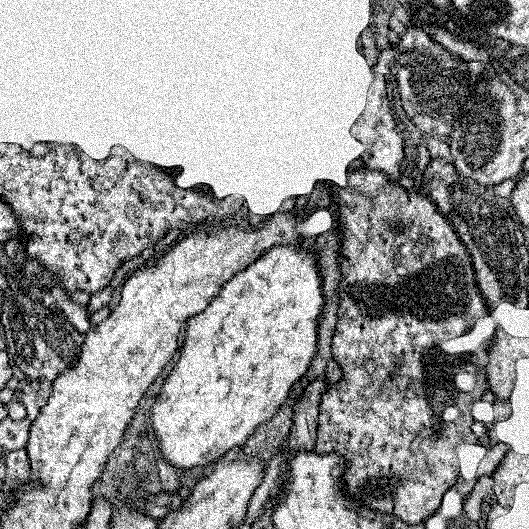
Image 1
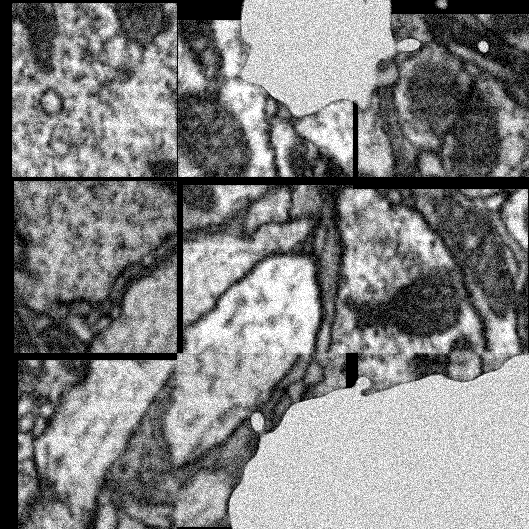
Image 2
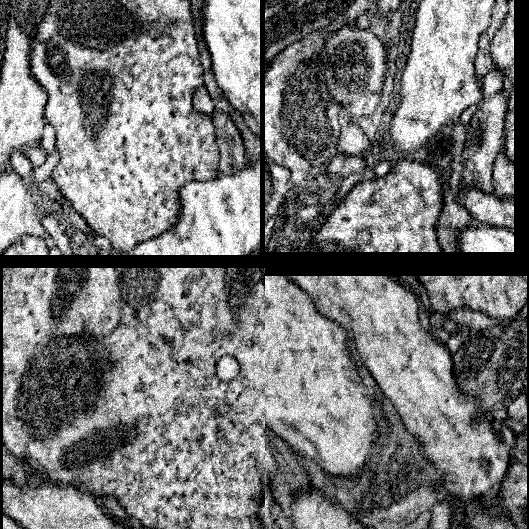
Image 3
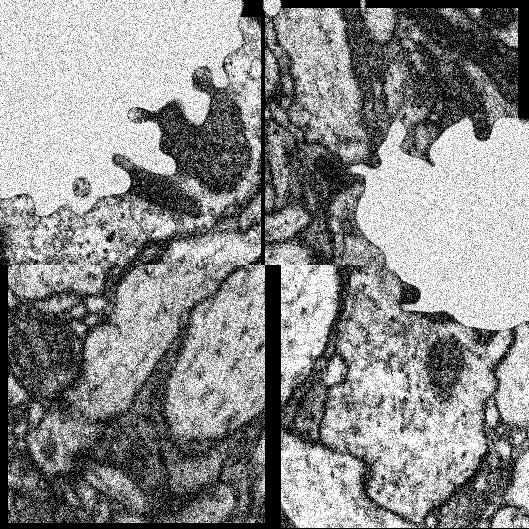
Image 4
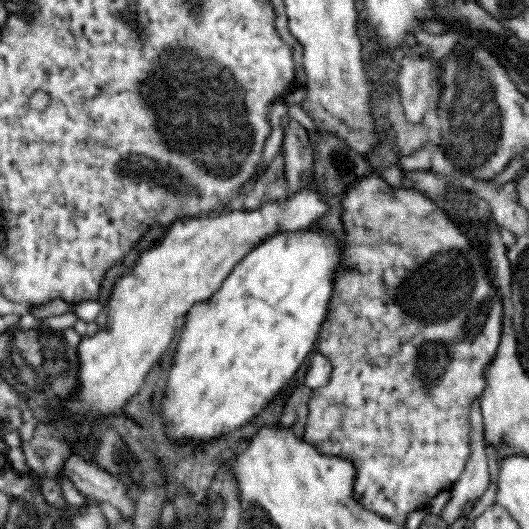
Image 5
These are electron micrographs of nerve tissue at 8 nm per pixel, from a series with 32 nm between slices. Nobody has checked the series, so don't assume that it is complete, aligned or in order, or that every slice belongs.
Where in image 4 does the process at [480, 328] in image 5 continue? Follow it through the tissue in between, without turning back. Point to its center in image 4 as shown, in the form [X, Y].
[425, 320]

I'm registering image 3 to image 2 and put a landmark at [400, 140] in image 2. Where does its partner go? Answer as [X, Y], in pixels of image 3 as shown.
[382, 113]

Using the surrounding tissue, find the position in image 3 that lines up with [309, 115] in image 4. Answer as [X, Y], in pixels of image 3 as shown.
[457, 94]

